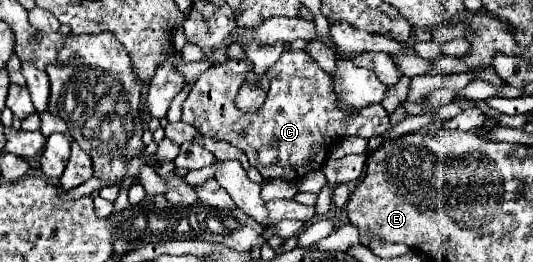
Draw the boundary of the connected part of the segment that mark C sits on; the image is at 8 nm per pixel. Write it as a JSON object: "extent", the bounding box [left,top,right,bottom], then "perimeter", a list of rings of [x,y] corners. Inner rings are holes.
{"extent":[183,50,349,182],"perimeter":[[[291,50],[281,54],[281,58],[275,62],[273,68],[269,68],[267,74],[271,76],[271,88],[267,92],[265,104],[257,112],[247,114],[235,108],[235,98],[241,88],[241,60],[229,60],[221,66],[205,70],[191,86],[191,92],[183,102],[183,122],[195,126],[201,136],[223,140],[243,150],[249,158],[249,164],[255,166],[263,178],[299,182],[307,172],[319,170],[325,164],[327,148],[337,138],[349,136],[349,116],[337,108],[333,78],[305,50]]]}

